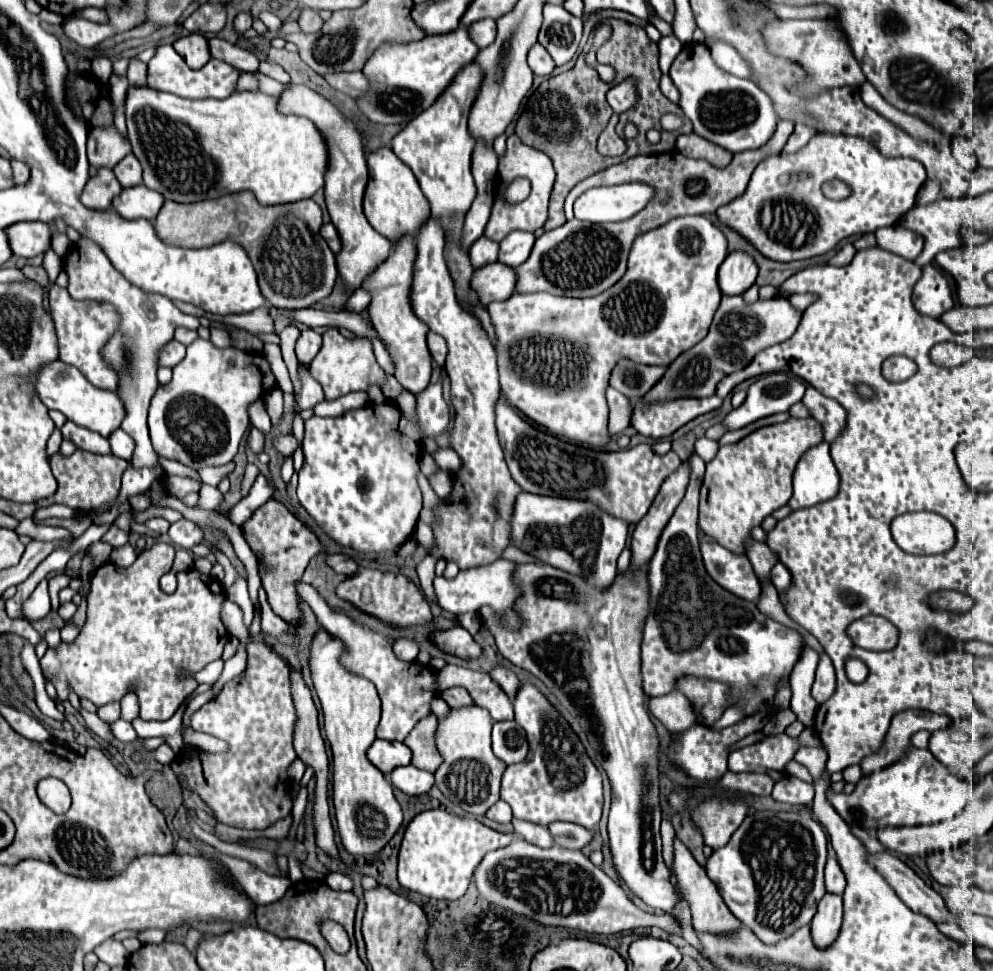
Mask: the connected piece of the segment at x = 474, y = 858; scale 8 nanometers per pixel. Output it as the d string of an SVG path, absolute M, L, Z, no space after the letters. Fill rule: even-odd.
M425 810L409 822L403 834L399 848L399 884L429 898L459 900L467 892L471 874L481 858L491 850L509 846L511 840L515 840L515 834L495 832L473 818L455 816L445 810Z

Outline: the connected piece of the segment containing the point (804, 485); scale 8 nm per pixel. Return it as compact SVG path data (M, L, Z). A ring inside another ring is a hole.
M821 442L819 446L809 448L799 460L793 474L793 498L789 500L789 506L793 510L809 508L835 498L837 492L839 474L833 466L829 444Z

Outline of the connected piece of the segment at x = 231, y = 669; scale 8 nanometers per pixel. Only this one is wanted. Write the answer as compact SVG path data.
M239 646L239 650L237 650L237 654L231 658L231 660L227 660L225 662L225 670L223 670L223 674L221 674L221 682L223 684L227 684L227 682L231 682L233 678L237 678L243 670L245 670L245 660L247 660L247 654L245 654L245 648L243 646Z

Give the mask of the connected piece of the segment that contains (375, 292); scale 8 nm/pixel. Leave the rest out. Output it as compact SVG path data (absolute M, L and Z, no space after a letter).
M411 238L407 242L399 242L399 246L393 246L389 258L363 282L363 288L371 292L371 324L377 330L379 338L383 340L393 366L395 366L395 378L399 384L413 392L419 394L429 386L431 380L431 354L427 350L427 326L415 318L411 306L407 306L407 294L411 288L411 276L413 276L413 262L415 262L415 244Z

